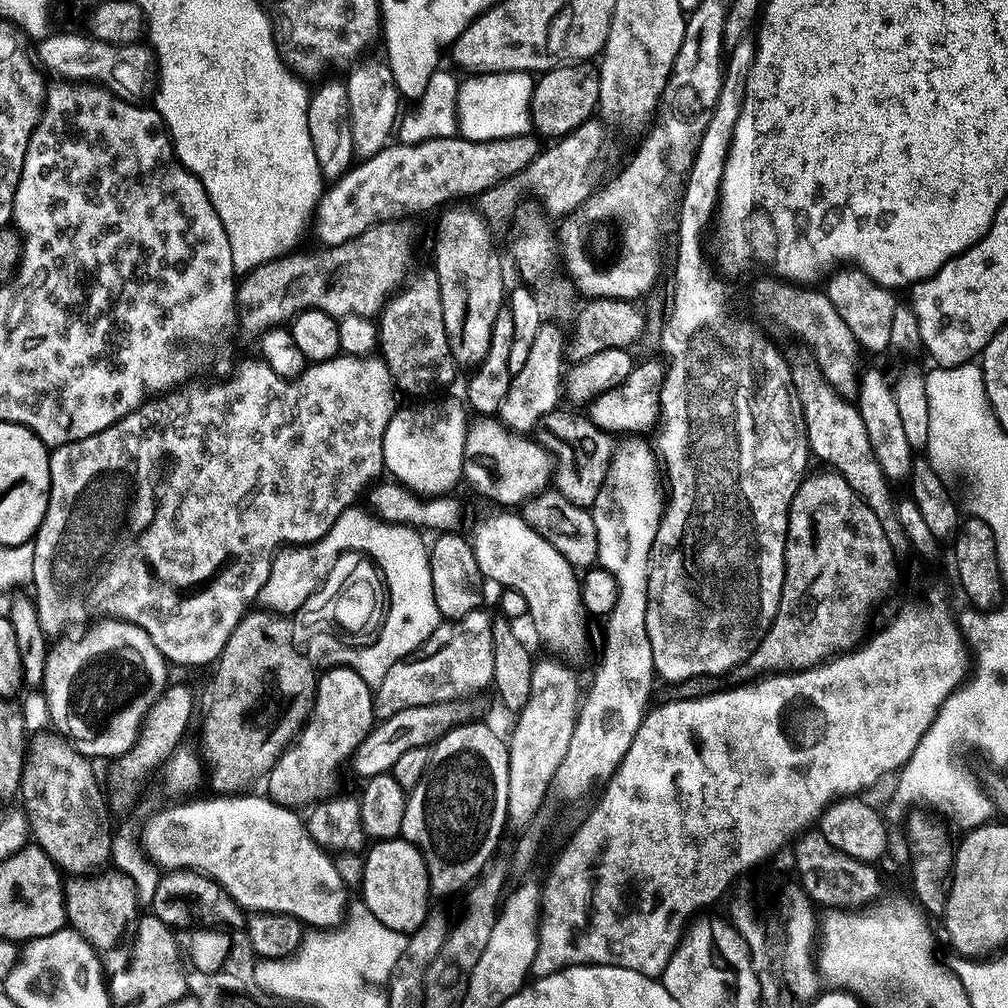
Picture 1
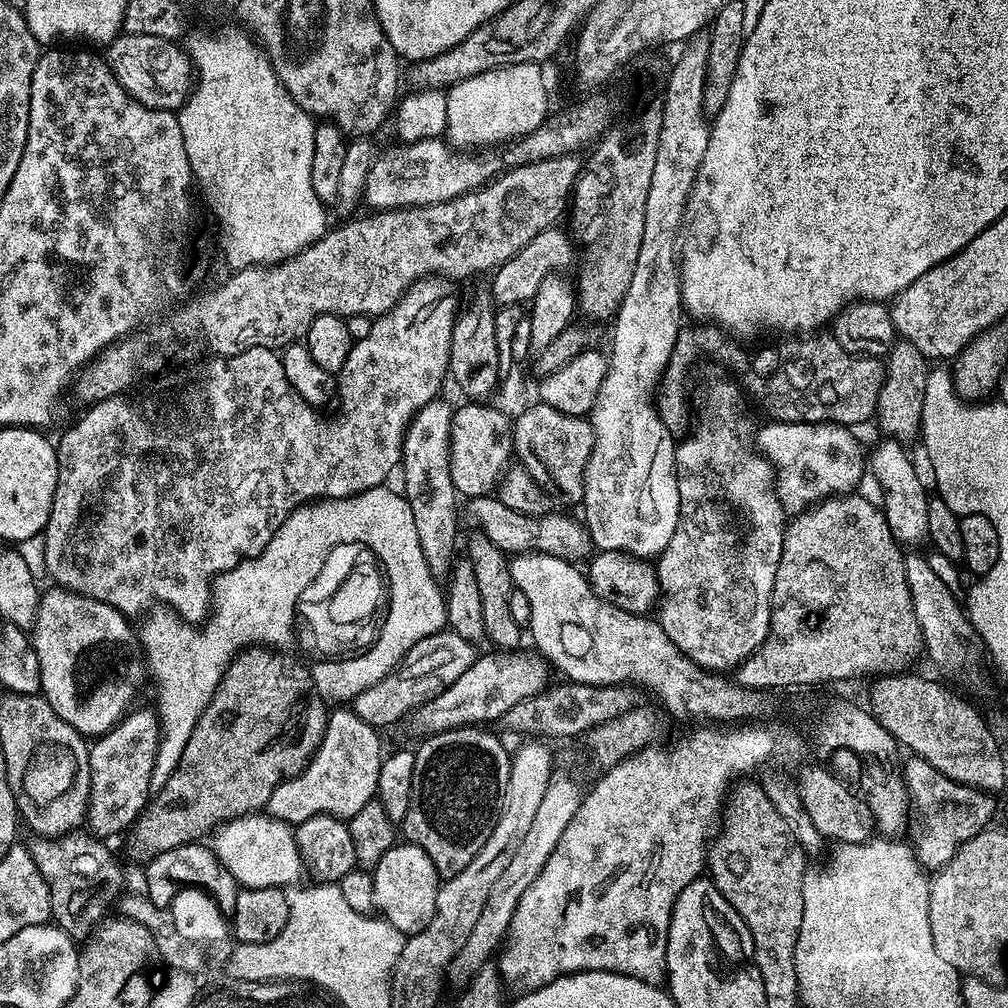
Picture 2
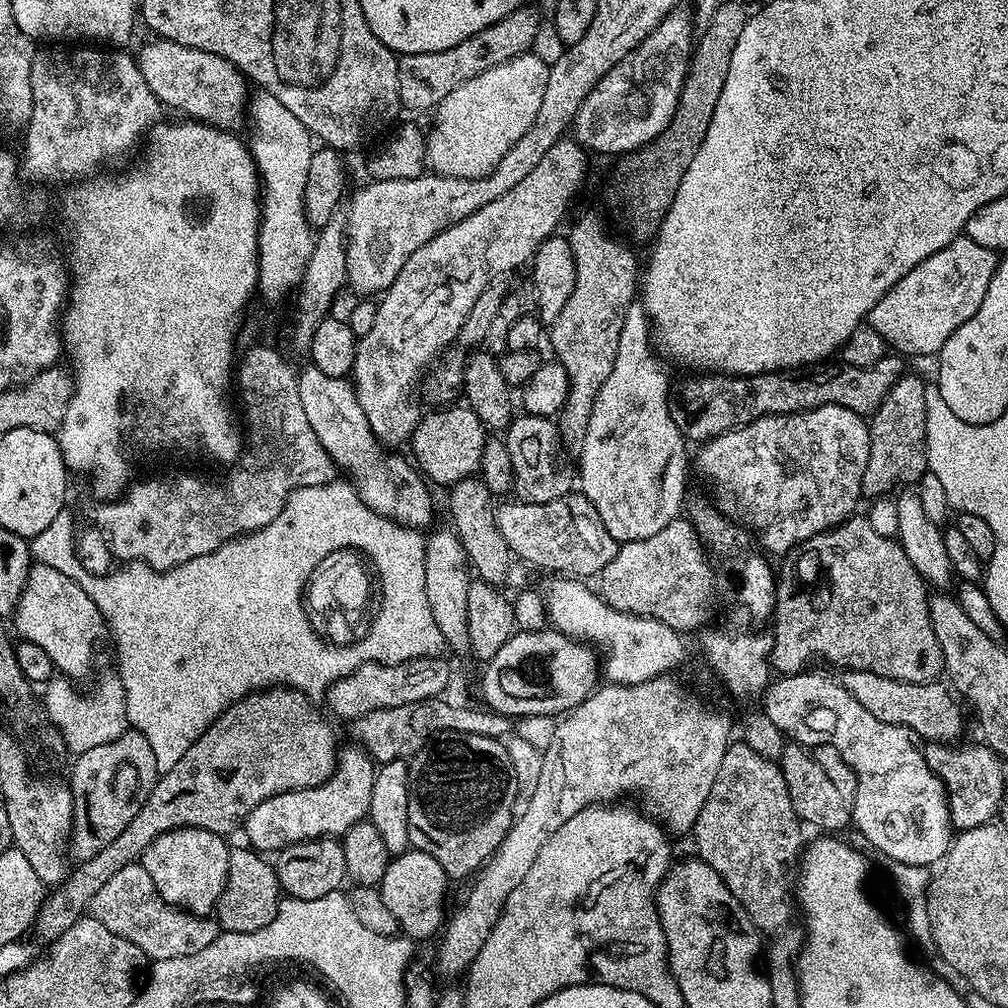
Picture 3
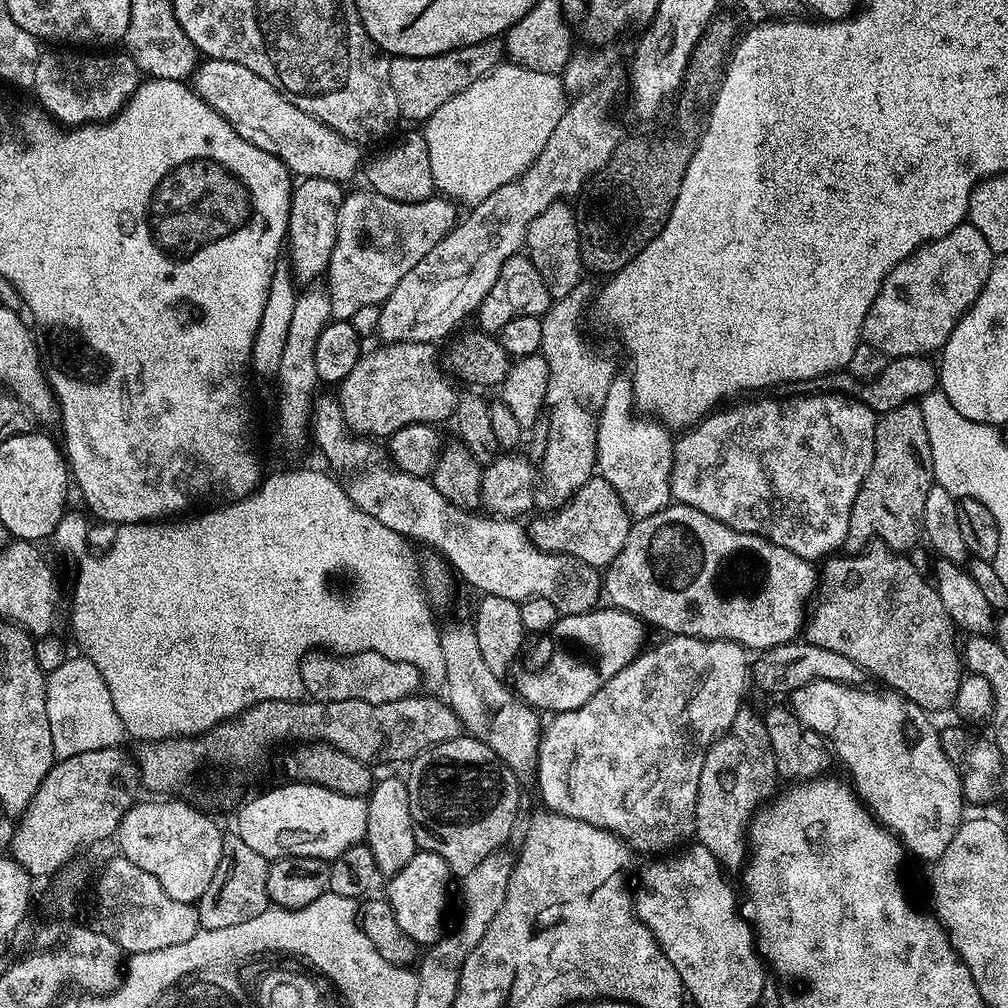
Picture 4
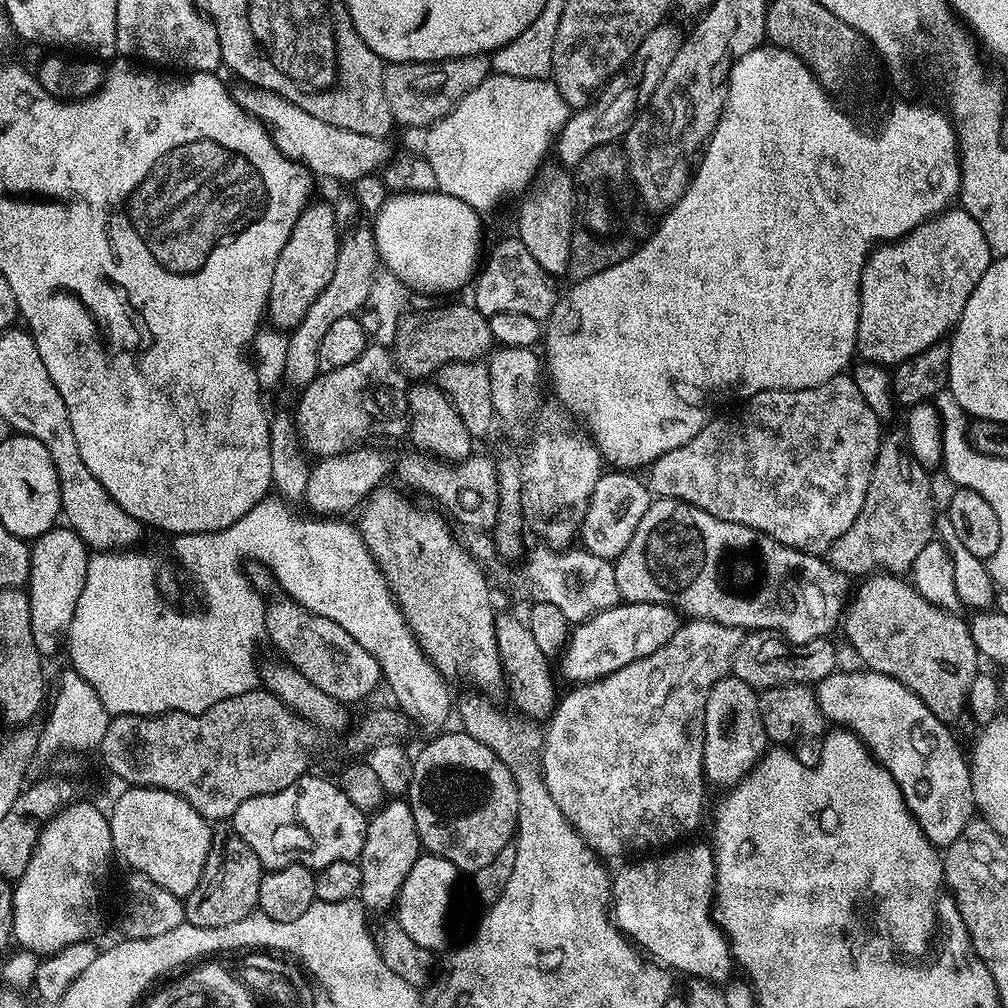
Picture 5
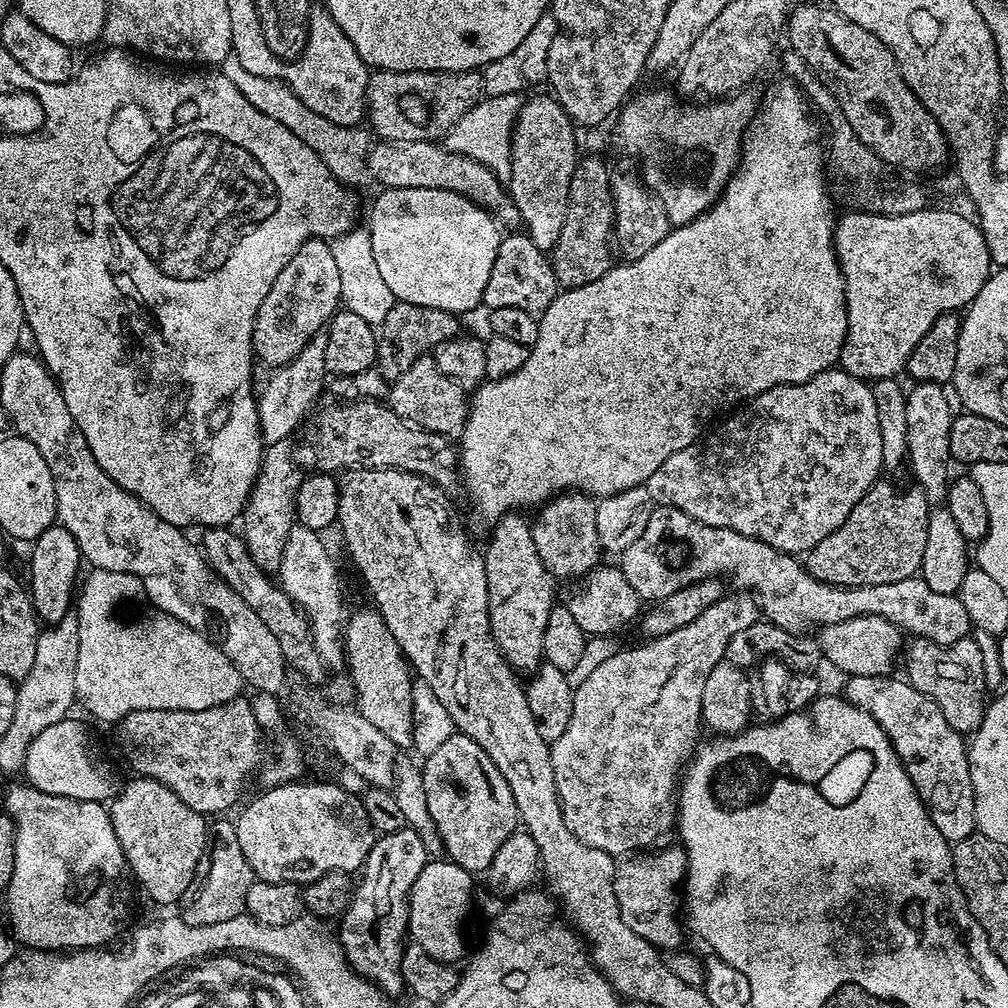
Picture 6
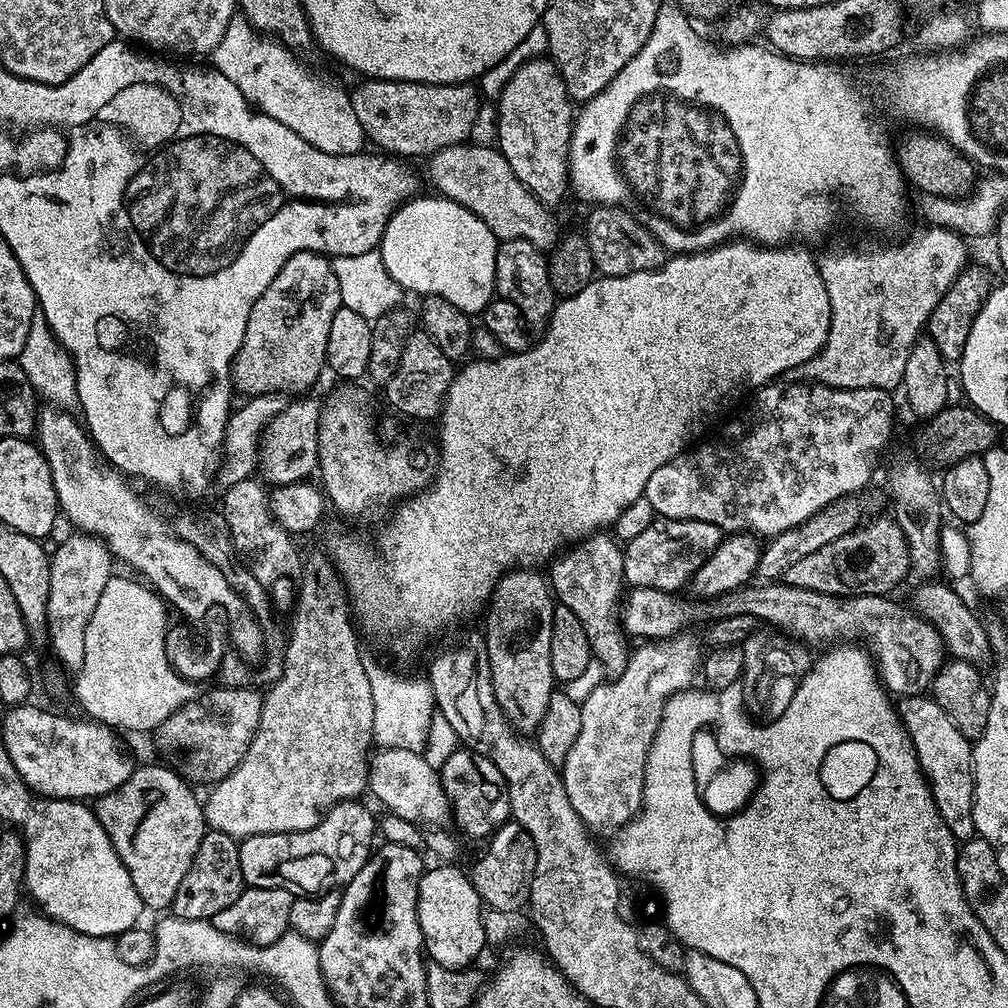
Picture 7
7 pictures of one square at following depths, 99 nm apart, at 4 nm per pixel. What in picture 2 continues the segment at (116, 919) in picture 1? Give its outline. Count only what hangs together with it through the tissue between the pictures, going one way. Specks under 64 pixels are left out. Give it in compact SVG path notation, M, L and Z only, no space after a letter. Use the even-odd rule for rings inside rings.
M76 830L63 838L36 838L33 839L33 844L30 844L34 862L38 870L42 870L42 876L46 878L46 884L50 890L52 920L73 938L81 938L80 936L84 935L87 937L97 927L95 924L103 918L104 911L121 897L126 888L124 887L124 868L112 857L111 850L104 845L107 843L100 838L88 840L87 835L89 836L87 831Z

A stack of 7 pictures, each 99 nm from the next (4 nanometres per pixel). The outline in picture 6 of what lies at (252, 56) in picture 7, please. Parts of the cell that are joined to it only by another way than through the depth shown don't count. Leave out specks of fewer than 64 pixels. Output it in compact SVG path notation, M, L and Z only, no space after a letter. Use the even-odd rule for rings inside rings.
M235 58L225 60L222 64L222 71L230 78L230 82L234 82L234 86L238 86L238 90L242 90L242 94L250 103L258 110L262 110L262 114L282 122L282 126L286 126L294 135L302 138L302 142L306 142L306 146L310 146L310 150L314 150L314 154L318 154L318 158L322 158L324 165L334 173L341 184L353 186L352 184L358 183L363 176L366 176L370 151L370 139L368 140L370 132L367 127L343 128L340 124L335 124L314 114L314 110L307 108L296 97L294 90L290 90L282 81L250 74L250 70L246 70L246 66L242 66L242 62Z

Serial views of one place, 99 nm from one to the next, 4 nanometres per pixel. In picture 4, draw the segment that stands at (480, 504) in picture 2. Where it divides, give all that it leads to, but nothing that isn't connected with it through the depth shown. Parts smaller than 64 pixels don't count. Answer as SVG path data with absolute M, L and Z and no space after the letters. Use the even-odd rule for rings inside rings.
M593 475L573 496L559 508L540 514L536 521L527 525L528 537L544 552L560 552L573 556L597 570L607 569L613 558L622 550L633 521L618 498L614 486Z

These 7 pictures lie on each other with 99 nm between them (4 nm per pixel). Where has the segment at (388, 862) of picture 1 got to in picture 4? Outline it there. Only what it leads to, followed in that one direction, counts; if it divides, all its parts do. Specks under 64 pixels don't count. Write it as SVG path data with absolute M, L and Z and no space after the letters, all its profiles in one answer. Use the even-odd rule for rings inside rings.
M416 851L414 858L402 866L387 881L388 905L394 910L394 918L417 946L431 946L445 935L444 911L448 908L448 863L433 852Z

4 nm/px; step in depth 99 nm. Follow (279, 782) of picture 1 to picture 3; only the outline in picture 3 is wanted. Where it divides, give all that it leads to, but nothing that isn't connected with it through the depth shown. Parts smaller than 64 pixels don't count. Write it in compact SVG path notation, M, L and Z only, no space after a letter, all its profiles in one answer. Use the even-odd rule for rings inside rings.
M359 746L341 747L336 758L334 774L322 786L283 792L266 798L246 817L242 832L248 835L247 843L261 853L279 853L281 848L303 840L318 840L321 836L343 837L350 826L365 819L370 806L370 790L374 790L377 765Z

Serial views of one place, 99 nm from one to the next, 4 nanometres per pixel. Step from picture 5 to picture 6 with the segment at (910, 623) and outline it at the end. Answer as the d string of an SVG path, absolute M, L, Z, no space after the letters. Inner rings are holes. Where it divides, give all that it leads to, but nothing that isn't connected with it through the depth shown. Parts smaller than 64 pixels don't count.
M923 638L913 639L913 644L906 648L906 655L902 660L902 668L906 673L909 684L913 684L926 698L930 698L942 710L942 718L950 722L950 726L961 734L971 734L982 722L986 707L986 695L984 696L984 652L974 642L975 639L959 640L953 644L936 644L933 640Z

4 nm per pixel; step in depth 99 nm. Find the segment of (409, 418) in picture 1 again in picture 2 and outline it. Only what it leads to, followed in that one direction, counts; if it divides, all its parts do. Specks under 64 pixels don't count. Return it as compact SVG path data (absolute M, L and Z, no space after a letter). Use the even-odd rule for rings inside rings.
M444 398L431 400L414 414L404 429L404 443L400 446L399 467L402 472L404 468L402 495L410 502L410 510L414 510L414 526L418 530L418 542L422 542L422 554L426 554L426 562L437 578L447 577L457 559L458 493L450 474L450 426L453 411L453 405L448 405Z

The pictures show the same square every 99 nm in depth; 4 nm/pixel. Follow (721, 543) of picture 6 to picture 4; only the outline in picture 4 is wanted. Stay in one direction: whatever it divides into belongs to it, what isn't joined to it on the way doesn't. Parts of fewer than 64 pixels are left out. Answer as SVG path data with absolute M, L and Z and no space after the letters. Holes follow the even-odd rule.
M669 503L668 507L658 510L649 516L641 516L632 525L628 532L626 542L622 550L613 558L602 576L602 592L606 597L607 603L613 608L621 608L623 612L634 614L639 620L643 620L645 625L661 628L668 636L697 636L699 640L737 640L745 650L760 648L767 650L776 648L780 644L791 644L801 635L802 629L806 624L806 608L804 603L813 599L814 593L818 588L818 572L814 569L813 561L804 560L798 554L786 550L782 546L774 546L766 538L758 534L749 532L739 532L714 518L710 514L702 514L702 510L694 510L694 506L685 504Z

